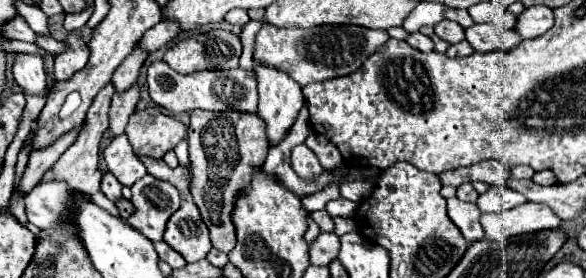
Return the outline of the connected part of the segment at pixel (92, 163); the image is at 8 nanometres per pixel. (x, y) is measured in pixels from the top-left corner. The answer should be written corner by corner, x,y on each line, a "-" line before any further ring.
107,85
105,89
101,89
101,93
95,97
93,105
89,107
87,111
87,117
85,117
85,123
75,139
75,143
59,157
59,161
45,173
43,181
51,181
51,179
63,179
67,181
71,187
75,189
81,189
83,193
91,195
93,201
97,203
97,197
103,195
101,189
99,189
99,181
101,181
101,169
97,169
99,165
99,141
101,141
101,135
103,131
107,129
107,111
109,111
109,103
111,103
111,97
113,97
113,85

